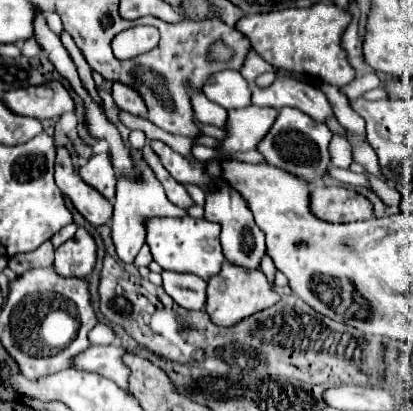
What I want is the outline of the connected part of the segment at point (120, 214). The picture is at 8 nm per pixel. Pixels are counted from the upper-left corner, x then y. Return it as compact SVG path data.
M130 149L130 157L132 157L132 165L134 165L134 177L126 177L126 175L116 175L118 183L116 183L116 199L114 199L114 215L112 215L112 239L116 245L116 253L122 261L126 263L134 263L136 253L140 251L140 247L146 241L146 221L152 217L184 217L186 211L172 205L160 185L160 181L156 179L156 175L152 173L152 169L148 167L148 163L142 157L140 149Z

